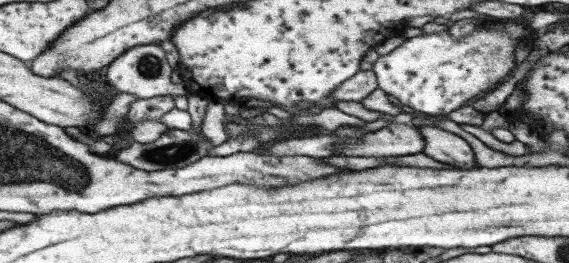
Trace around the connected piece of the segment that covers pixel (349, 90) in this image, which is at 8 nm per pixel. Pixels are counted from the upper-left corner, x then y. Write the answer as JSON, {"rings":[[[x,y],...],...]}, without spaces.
{"rings":[[[359,70],[353,77],[339,84],[329,93],[329,99],[335,101],[358,101],[378,88],[377,76],[373,70]]]}

